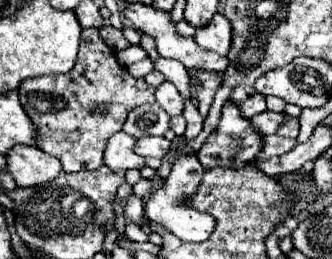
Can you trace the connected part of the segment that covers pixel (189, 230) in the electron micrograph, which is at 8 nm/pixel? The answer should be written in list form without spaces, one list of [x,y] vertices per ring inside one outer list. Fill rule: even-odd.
[[[185,154],[179,156],[171,168],[171,174],[161,182],[159,190],[151,192],[147,204],[145,204],[145,214],[153,224],[159,224],[163,228],[167,228],[171,234],[175,234],[179,240],[195,240],[195,242],[203,242],[211,236],[211,232],[215,230],[215,218],[211,218],[209,214],[203,214],[195,208],[191,208],[187,202],[191,200],[191,196],[195,194],[201,178],[205,174],[205,168],[199,166],[199,160],[195,154]]]

